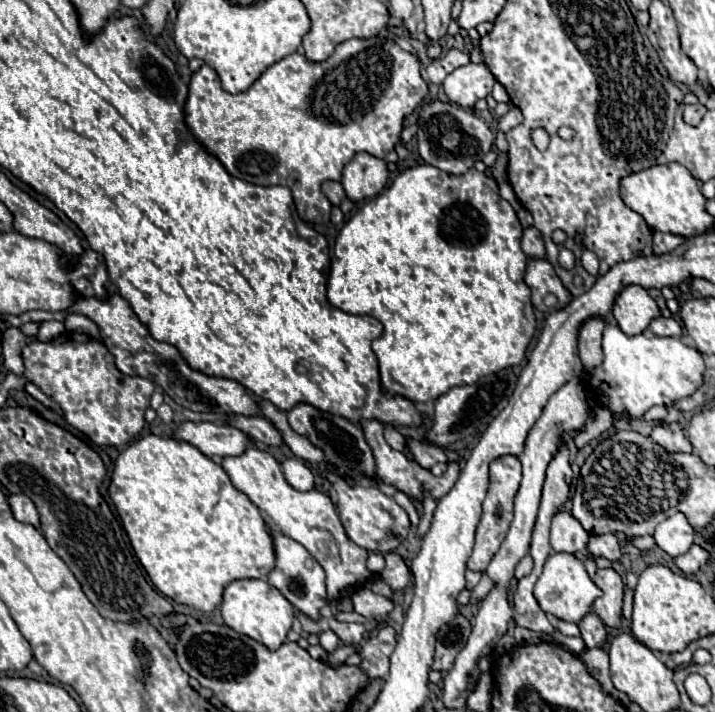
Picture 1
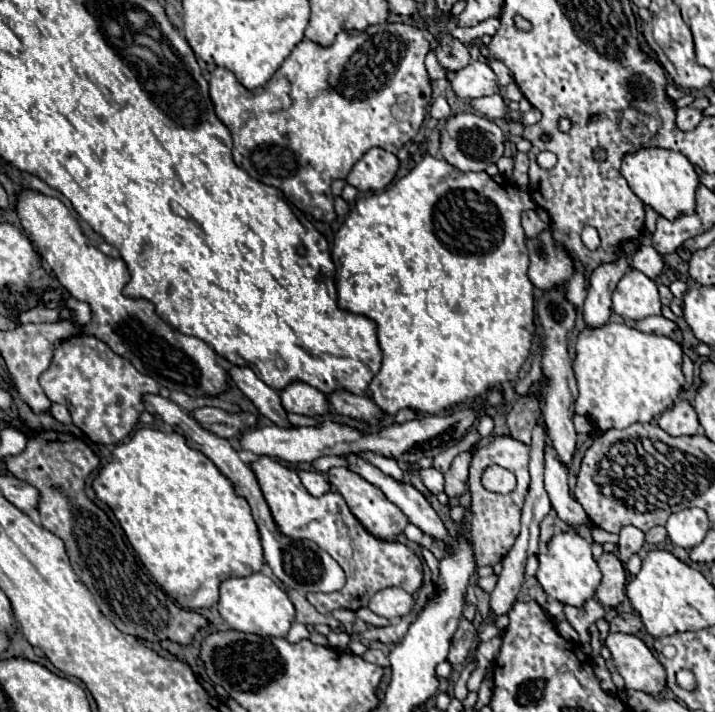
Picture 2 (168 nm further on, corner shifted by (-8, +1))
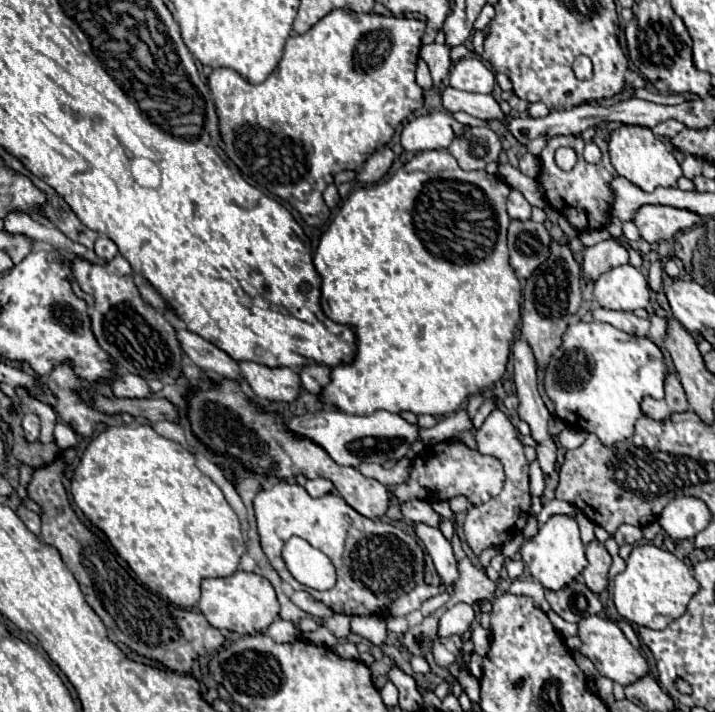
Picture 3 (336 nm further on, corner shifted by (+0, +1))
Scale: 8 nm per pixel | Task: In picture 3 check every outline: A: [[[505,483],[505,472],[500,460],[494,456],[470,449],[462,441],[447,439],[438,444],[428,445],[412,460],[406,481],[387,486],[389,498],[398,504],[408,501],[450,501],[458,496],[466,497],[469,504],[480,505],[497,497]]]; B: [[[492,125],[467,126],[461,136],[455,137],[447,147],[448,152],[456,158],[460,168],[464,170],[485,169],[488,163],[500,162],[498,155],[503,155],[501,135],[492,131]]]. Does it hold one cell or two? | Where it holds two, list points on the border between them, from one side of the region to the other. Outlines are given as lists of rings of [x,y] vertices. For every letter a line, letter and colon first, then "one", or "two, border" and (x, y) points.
A: one
B: one

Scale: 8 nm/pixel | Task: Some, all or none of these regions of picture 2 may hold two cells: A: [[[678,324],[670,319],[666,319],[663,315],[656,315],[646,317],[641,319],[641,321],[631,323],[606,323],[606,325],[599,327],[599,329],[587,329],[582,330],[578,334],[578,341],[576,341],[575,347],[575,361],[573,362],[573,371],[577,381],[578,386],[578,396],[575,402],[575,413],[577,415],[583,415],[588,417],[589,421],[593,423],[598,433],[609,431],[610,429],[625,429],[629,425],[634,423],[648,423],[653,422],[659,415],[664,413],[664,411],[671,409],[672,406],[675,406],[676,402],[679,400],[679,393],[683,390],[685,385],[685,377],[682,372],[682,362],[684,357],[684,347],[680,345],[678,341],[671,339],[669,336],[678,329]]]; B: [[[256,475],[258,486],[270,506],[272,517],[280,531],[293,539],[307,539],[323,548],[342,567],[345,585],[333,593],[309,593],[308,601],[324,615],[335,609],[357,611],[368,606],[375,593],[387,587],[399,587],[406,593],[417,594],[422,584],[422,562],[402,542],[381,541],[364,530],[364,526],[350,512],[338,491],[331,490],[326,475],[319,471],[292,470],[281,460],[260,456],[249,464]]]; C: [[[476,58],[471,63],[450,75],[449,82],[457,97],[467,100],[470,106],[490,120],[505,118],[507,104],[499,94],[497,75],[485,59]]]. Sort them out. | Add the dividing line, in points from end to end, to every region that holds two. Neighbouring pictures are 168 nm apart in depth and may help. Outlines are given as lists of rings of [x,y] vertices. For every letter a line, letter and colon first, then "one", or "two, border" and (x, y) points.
A: two, border (632, 326), (644, 332), (654, 332), (668, 336)
B: two, border (297, 471), (296, 474), (301, 484), (311, 494), (319, 496), (331, 490)
C: two, border (498, 94), (494, 93), (468, 100)

